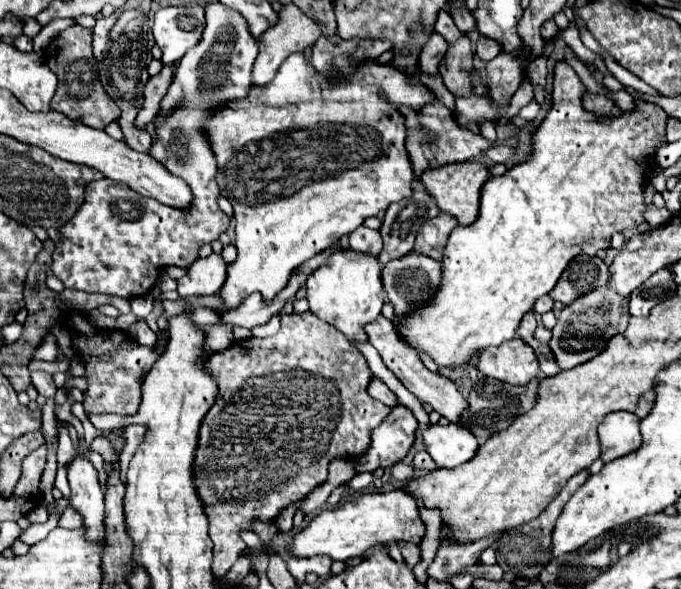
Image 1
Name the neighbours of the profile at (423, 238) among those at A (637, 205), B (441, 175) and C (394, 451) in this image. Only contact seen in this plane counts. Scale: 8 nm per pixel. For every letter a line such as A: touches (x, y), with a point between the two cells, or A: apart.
A: touches (449, 236)
B: touches (451, 215)
C: apart

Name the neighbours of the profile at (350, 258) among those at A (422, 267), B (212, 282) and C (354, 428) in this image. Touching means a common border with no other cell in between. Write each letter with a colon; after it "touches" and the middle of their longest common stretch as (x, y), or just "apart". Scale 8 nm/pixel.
A: touches (383, 284)
B: apart
C: touches (331, 326)

